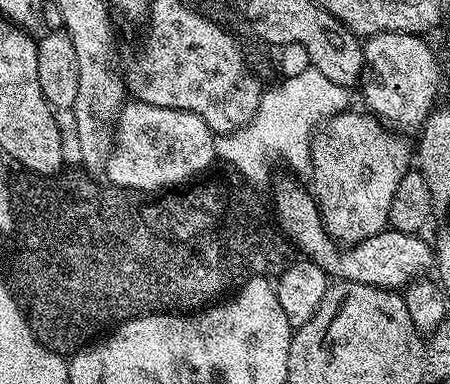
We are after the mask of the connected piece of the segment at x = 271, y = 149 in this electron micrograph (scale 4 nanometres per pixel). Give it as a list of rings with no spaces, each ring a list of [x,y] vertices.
[[[309,69],[298,76],[283,78],[276,86],[268,85],[264,89],[255,115],[246,126],[216,137],[216,155],[232,162],[235,166],[231,166],[251,184],[263,182],[270,176],[274,158],[284,158],[291,166],[306,167],[311,161],[311,139],[316,130],[334,114],[348,109],[347,94],[348,87],[333,84],[333,80],[316,70]]]

